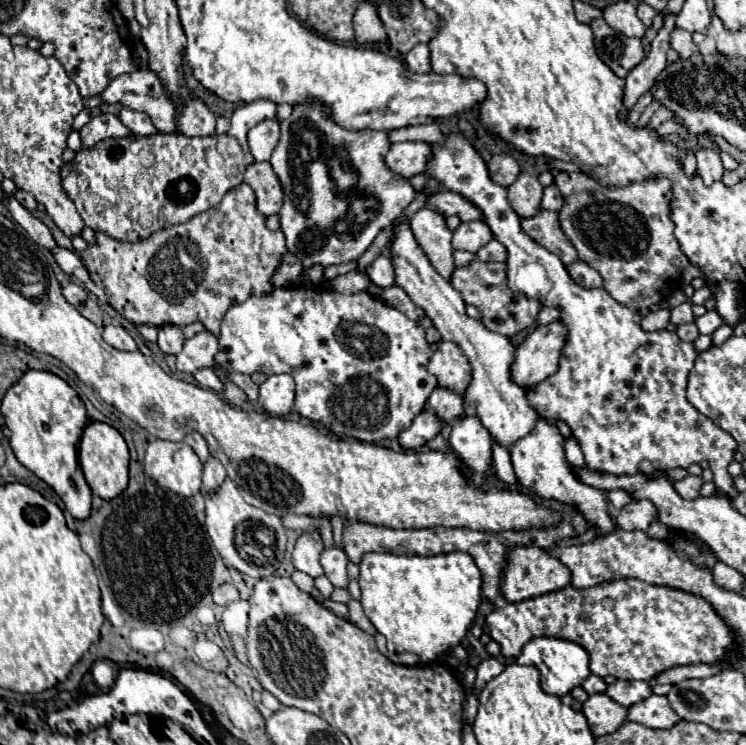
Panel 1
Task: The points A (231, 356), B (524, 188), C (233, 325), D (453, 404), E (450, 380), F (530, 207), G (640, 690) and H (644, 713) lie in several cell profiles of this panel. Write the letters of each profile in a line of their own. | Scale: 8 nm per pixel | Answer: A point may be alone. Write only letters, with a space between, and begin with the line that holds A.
A C
B F
D
E
G
H

